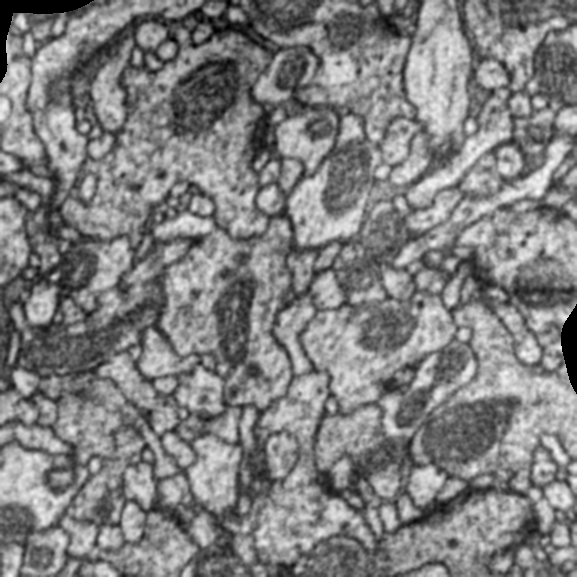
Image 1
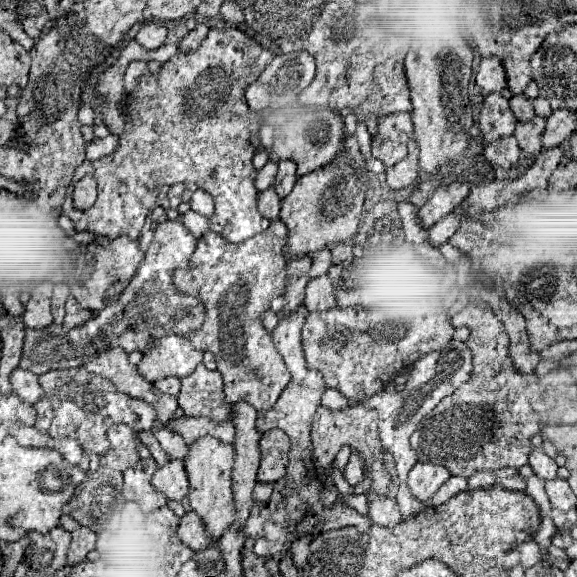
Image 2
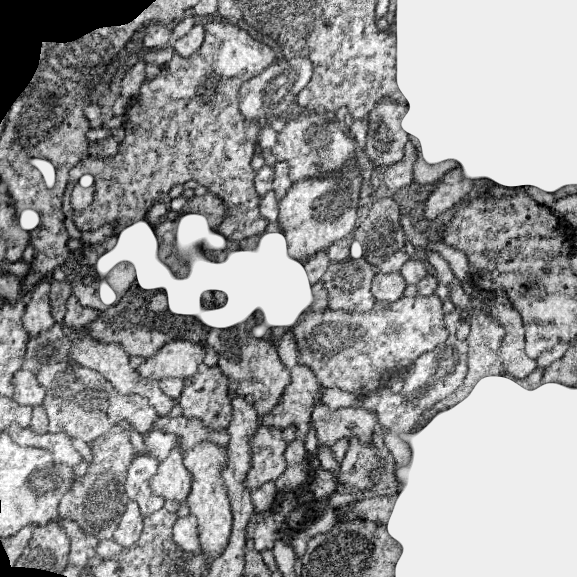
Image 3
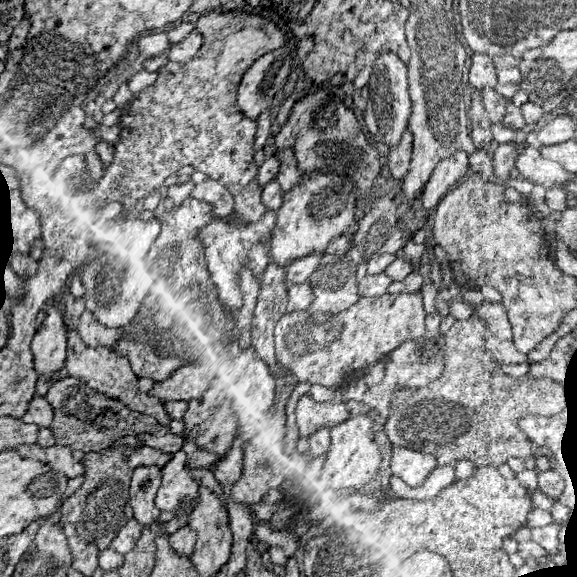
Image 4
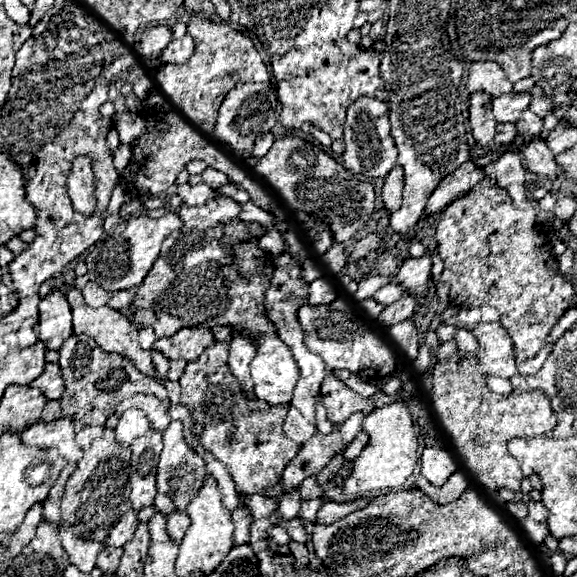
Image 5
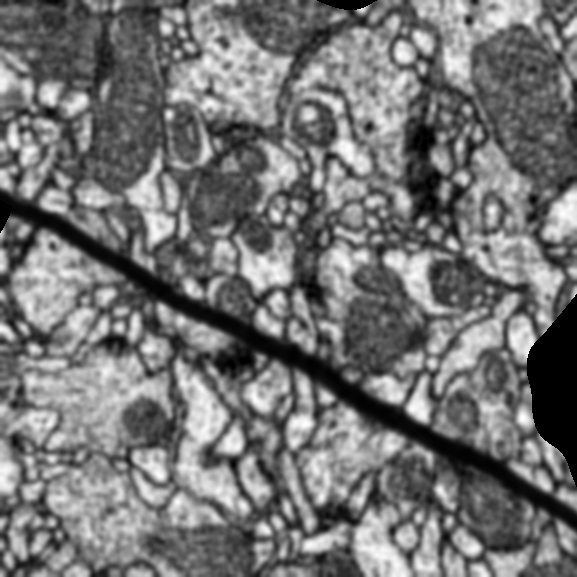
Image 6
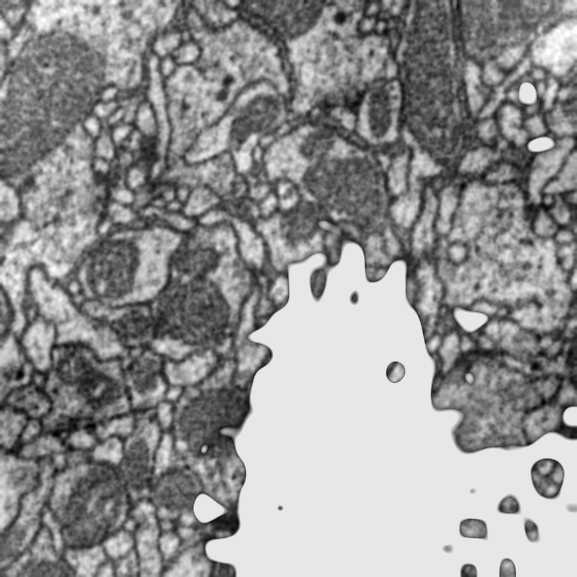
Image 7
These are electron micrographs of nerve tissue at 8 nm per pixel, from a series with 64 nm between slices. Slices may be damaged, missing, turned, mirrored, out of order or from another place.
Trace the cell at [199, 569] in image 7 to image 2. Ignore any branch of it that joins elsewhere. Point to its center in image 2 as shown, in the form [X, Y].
[209, 467]

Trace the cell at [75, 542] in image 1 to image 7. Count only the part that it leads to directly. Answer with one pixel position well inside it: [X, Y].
[85, 560]

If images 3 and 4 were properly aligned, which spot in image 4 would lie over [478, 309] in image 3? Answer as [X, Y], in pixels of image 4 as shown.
[464, 302]

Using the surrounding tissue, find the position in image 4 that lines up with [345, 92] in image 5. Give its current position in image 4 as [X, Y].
[369, 40]

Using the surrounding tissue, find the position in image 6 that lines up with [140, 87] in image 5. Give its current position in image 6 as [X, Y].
[446, 109]

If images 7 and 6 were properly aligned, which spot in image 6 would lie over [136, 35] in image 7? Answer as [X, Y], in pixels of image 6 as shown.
[450, 34]

